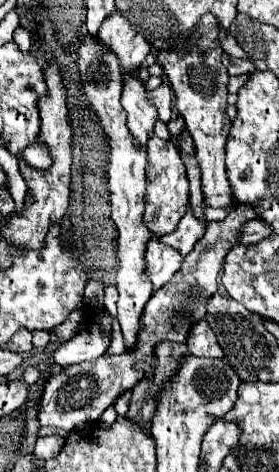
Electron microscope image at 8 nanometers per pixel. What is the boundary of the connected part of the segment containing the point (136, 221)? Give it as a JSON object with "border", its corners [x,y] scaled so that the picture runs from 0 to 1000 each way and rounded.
{"border":[[[308,76],[280,102],[280,157],[315,203],[323,229],[344,237],[358,263],[394,301],[394,347],[387,347],[387,403],[394,403],[394,436],[401,466],[423,483],[423,572],[416,572],[416,606],[423,606],[423,686],[437,695],[452,742],[480,742],[495,733],[495,699],[509,699],[509,653],[545,627],[545,602],[523,585],[523,517],[545,504],[538,483],[509,475],[516,449],[516,407],[523,407],[523,318],[480,309],[473,284],[452,271],[452,237],[430,220],[437,195],[437,148],[423,140],[423,123],[387,110],[337,76]]]}

